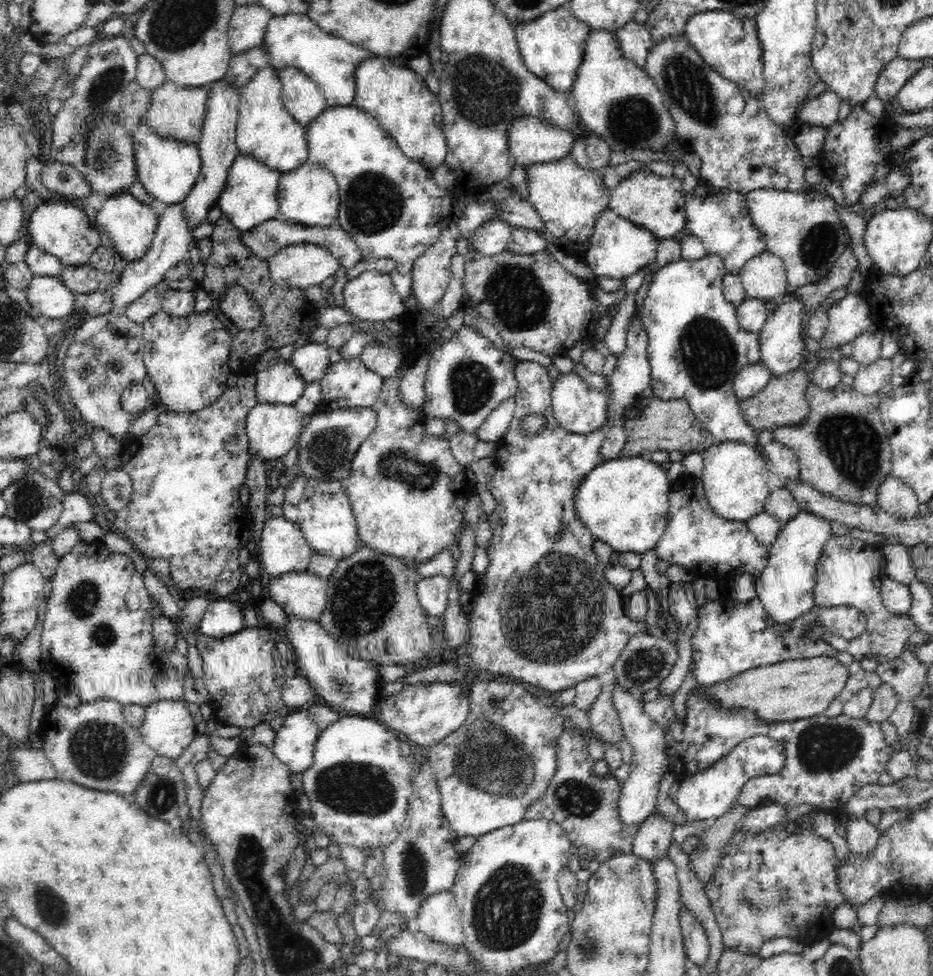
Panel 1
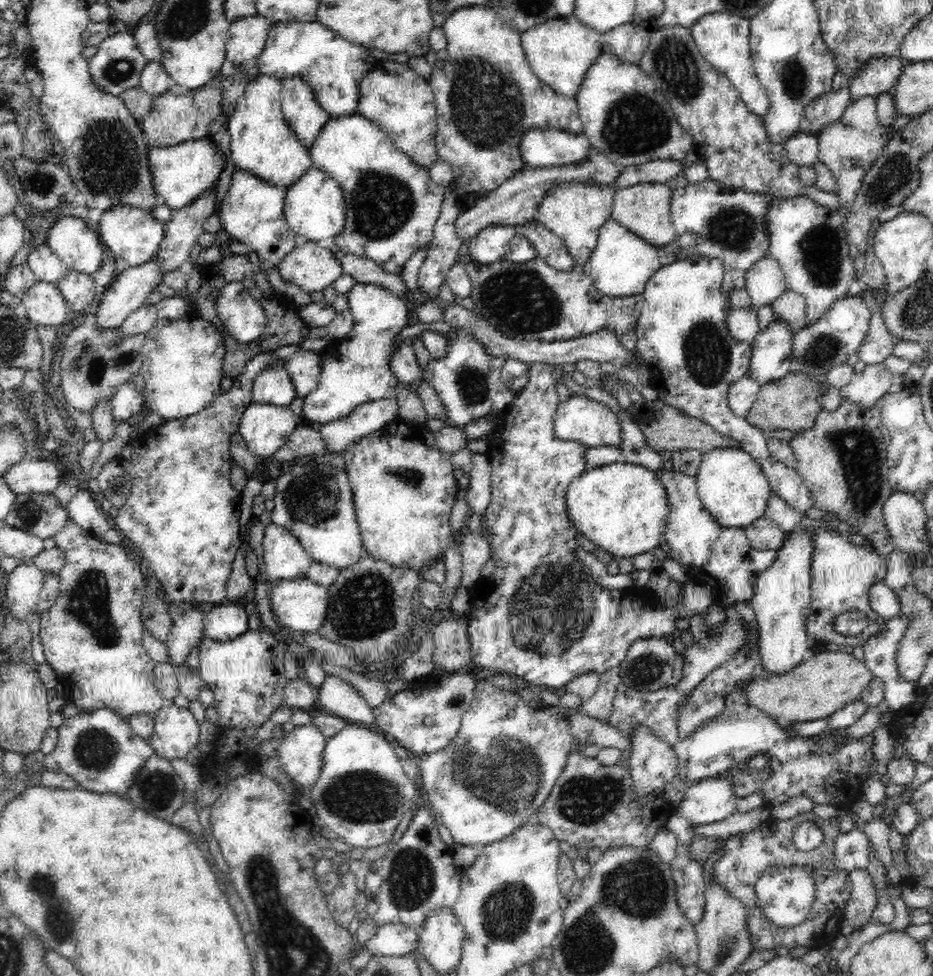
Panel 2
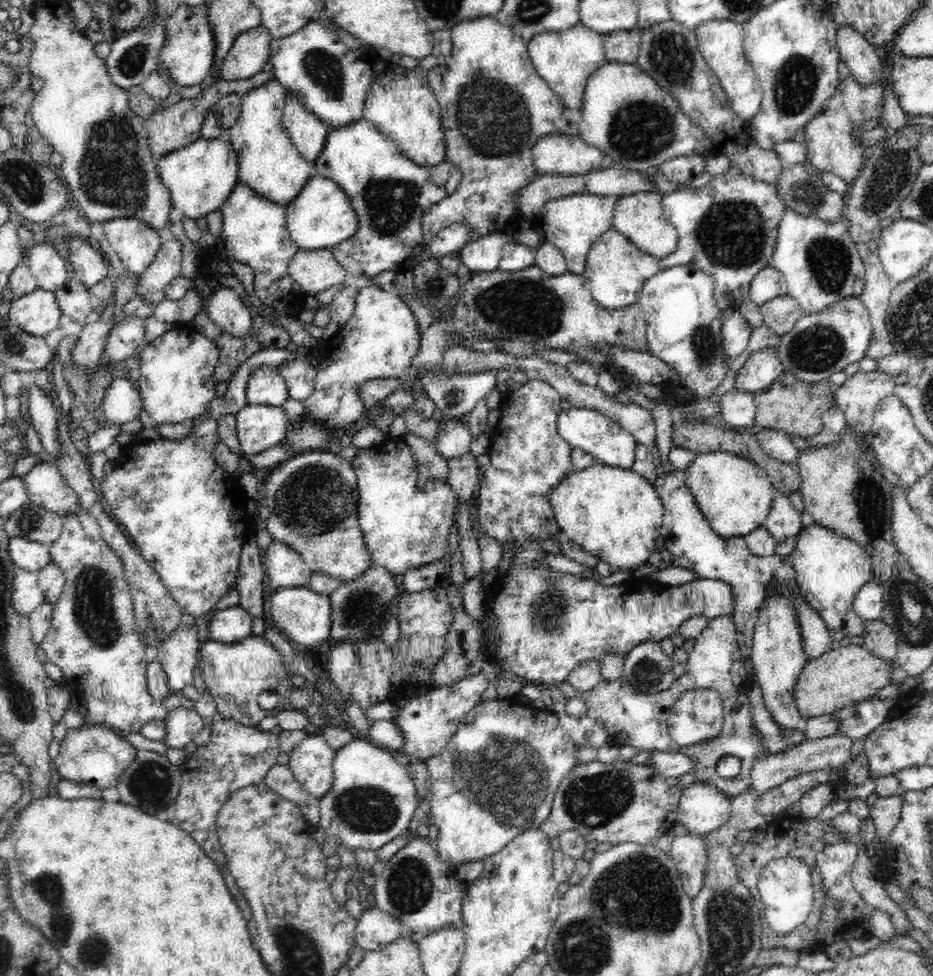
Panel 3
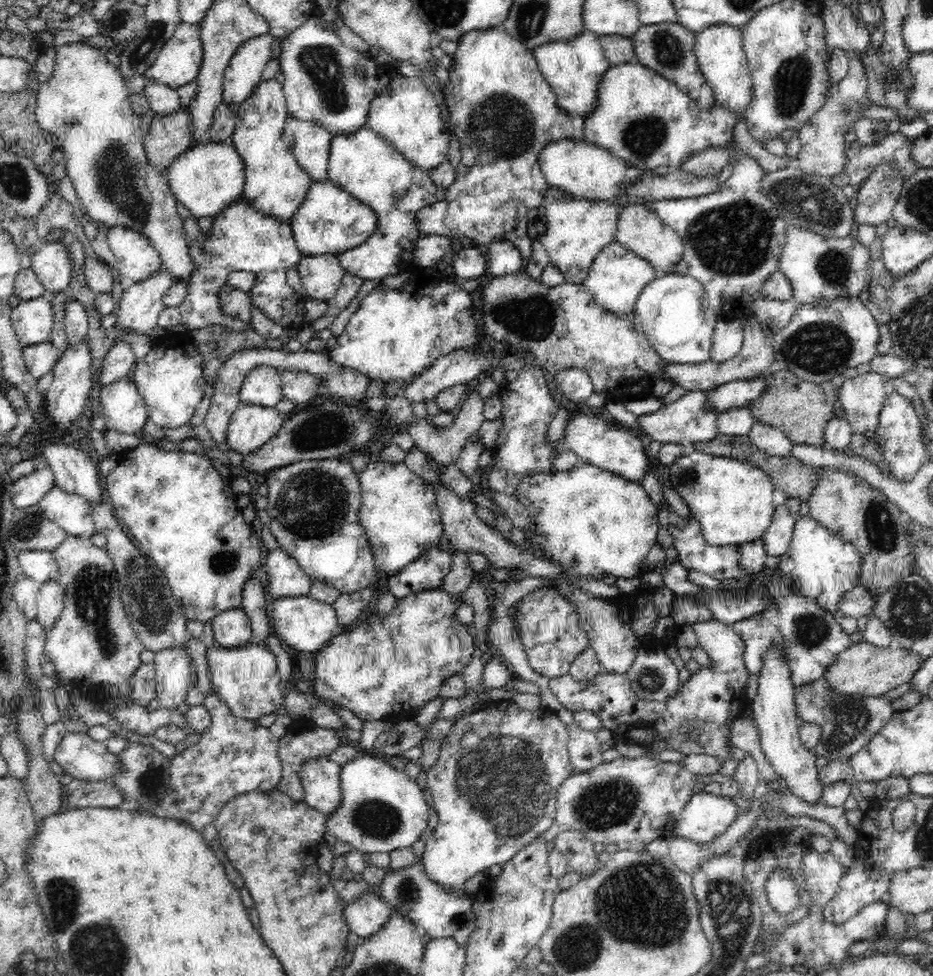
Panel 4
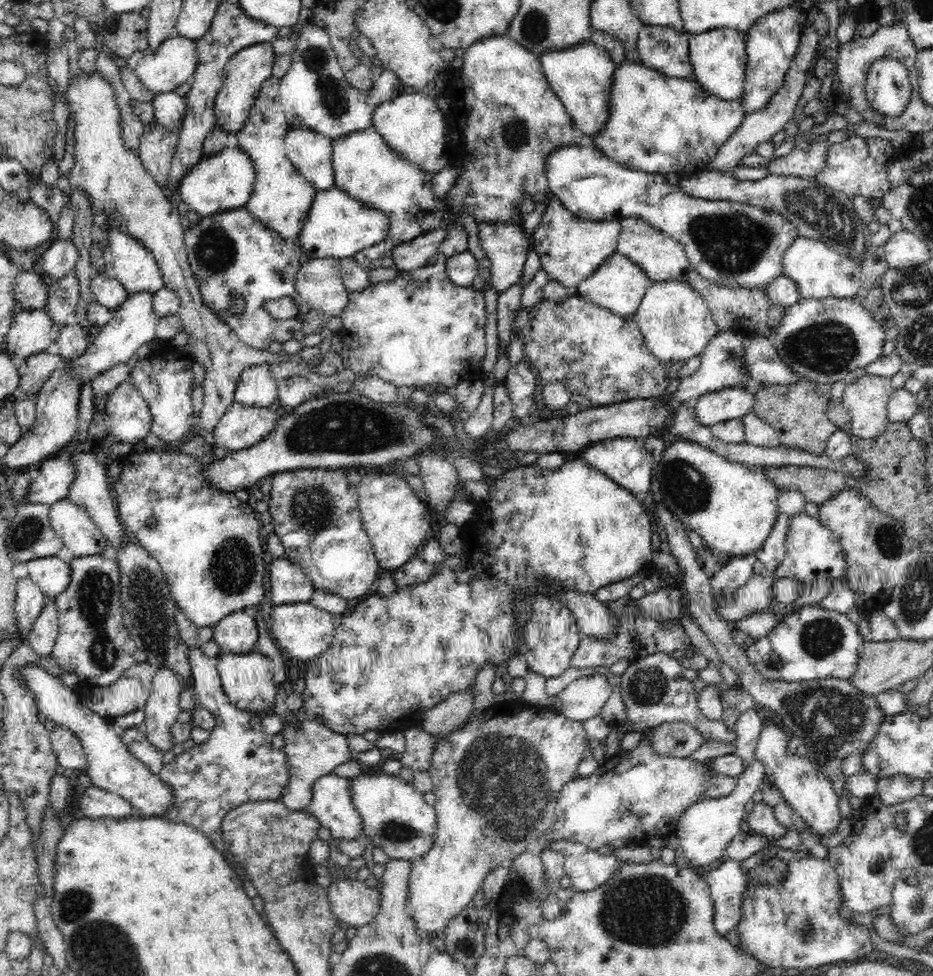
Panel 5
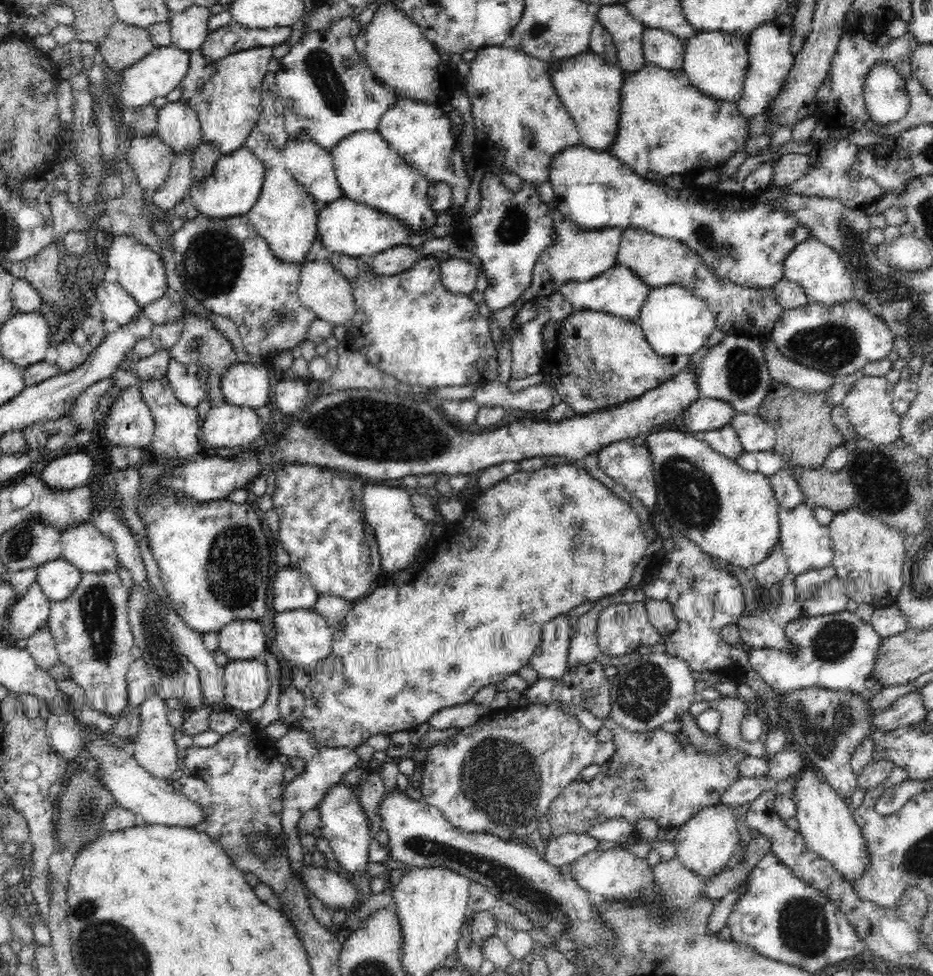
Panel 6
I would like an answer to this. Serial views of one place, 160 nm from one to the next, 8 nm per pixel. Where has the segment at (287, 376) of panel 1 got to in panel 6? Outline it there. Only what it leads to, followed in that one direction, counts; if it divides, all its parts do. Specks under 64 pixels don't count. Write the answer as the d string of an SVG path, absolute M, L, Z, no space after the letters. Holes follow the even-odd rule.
M237 363L222 376L225 403L254 410L266 406L270 399L270 374L264 365Z

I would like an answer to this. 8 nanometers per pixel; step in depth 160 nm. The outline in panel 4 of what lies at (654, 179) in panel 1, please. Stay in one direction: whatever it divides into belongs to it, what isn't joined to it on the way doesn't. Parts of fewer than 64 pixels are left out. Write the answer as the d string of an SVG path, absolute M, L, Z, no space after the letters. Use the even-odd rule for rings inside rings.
M628 203L620 208L615 241L648 261L654 267L656 277L676 273L675 264L682 258L684 252L680 235L662 223L652 209L638 203Z

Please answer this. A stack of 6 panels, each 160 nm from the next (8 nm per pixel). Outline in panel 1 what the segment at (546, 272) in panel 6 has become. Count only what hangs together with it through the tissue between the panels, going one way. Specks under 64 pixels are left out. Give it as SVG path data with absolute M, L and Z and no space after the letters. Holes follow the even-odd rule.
M572 154L562 160L531 164L526 168L527 201L536 209L543 220L545 231L559 239L559 242L574 252L586 250L598 215L609 206L611 191L606 188L602 172L578 167Z

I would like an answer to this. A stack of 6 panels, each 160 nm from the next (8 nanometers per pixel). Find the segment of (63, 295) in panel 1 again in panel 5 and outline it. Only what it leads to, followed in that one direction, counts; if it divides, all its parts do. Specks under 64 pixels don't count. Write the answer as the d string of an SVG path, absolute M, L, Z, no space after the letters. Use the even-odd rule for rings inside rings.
M43 308L22 309L15 314L7 334L6 345L19 362L40 352L46 352L52 330L52 319Z

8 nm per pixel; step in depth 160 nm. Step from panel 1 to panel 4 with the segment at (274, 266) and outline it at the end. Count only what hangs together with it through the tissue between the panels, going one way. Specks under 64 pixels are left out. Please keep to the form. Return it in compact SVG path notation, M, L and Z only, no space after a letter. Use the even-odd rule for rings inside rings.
M335 254L303 255L297 263L297 270L306 289L305 296L326 302L334 296L347 273Z

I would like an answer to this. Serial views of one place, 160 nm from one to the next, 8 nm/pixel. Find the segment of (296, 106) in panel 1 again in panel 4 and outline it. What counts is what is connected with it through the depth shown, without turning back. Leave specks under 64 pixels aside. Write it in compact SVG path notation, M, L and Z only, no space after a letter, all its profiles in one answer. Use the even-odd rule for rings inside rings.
M289 114L285 120L283 136L290 143L298 164L313 181L328 180L332 133L316 123L298 120Z

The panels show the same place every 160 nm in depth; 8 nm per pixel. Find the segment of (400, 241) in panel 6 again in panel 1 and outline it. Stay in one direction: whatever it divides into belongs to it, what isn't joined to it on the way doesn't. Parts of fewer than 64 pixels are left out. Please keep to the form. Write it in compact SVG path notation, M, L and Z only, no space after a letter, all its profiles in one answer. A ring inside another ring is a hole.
M308 161L295 171L281 173L278 183L278 218L310 227L331 227L336 224L340 195L335 176L318 164Z

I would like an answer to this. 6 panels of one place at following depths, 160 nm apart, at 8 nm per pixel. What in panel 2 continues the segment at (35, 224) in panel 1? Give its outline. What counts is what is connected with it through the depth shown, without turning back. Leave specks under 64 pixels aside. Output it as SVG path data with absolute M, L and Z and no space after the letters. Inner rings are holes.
M58 217L48 231L47 245L62 260L67 271L91 275L99 269L103 243L100 235L90 229L82 218Z

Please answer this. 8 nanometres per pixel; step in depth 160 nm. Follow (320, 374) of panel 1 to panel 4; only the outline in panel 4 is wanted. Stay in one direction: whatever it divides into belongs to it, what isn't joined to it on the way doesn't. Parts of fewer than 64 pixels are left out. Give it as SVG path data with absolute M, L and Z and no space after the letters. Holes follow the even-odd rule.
M284 372L281 374L283 383L283 399L296 405L311 403L316 399L318 382L314 376L304 372Z

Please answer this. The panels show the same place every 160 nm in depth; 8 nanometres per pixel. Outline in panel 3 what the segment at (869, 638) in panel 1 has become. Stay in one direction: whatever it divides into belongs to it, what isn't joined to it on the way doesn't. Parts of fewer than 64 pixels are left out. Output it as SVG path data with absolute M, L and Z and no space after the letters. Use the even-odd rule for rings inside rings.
M812 524L800 530L790 558L800 594L806 604L822 617L828 633L844 630L848 635L847 641L853 636L863 637L866 621L856 614L852 602L860 588L872 581L872 557L869 552L856 541L832 529Z

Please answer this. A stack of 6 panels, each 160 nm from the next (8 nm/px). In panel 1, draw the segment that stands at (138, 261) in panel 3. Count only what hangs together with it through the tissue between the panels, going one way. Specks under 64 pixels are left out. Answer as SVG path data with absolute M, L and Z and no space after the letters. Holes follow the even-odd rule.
M118 193L110 195L103 201L98 210L95 224L109 236L124 262L135 261L142 258L150 248L159 223L159 216L154 213L150 205L135 198L131 193Z

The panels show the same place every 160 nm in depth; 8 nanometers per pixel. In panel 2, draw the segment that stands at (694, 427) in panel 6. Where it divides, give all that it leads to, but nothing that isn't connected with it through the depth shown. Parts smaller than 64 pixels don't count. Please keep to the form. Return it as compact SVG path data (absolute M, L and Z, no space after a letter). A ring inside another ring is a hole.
M776 319L751 342L752 357L748 375L761 386L775 382L791 372L793 334L786 321Z

